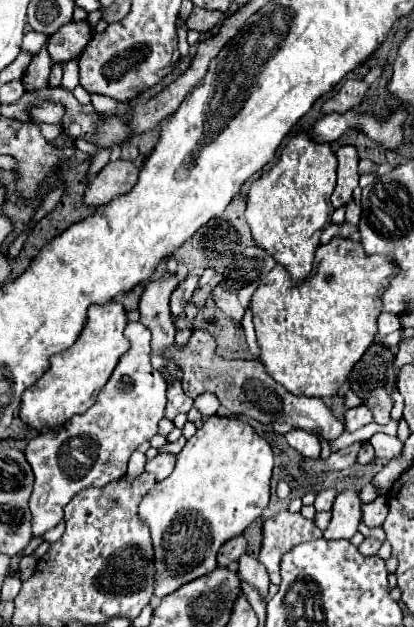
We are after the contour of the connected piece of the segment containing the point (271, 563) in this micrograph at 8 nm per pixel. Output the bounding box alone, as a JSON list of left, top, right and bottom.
[258,510,322,582]

